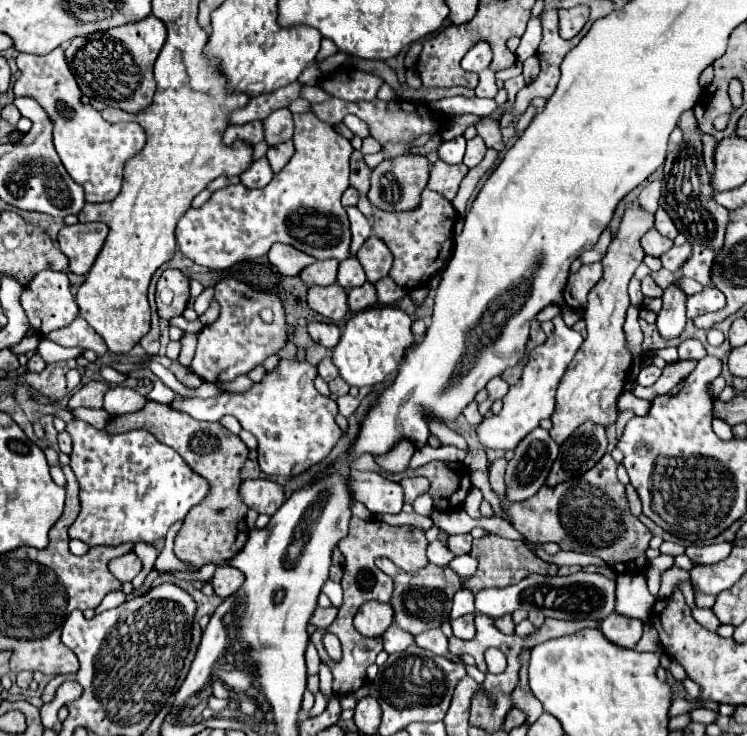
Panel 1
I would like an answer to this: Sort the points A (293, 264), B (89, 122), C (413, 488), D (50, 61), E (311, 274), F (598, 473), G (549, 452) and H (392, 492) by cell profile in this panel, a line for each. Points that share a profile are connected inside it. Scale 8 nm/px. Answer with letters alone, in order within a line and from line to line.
A
B D
C
E
F
G
H

